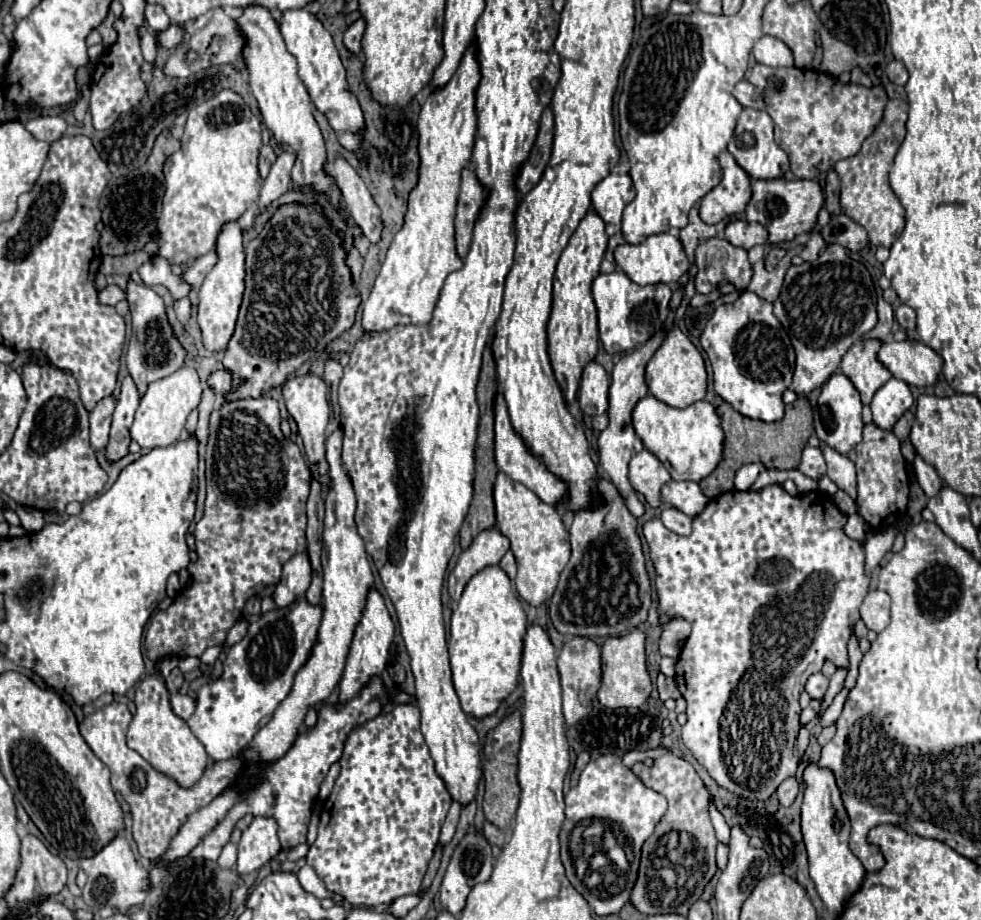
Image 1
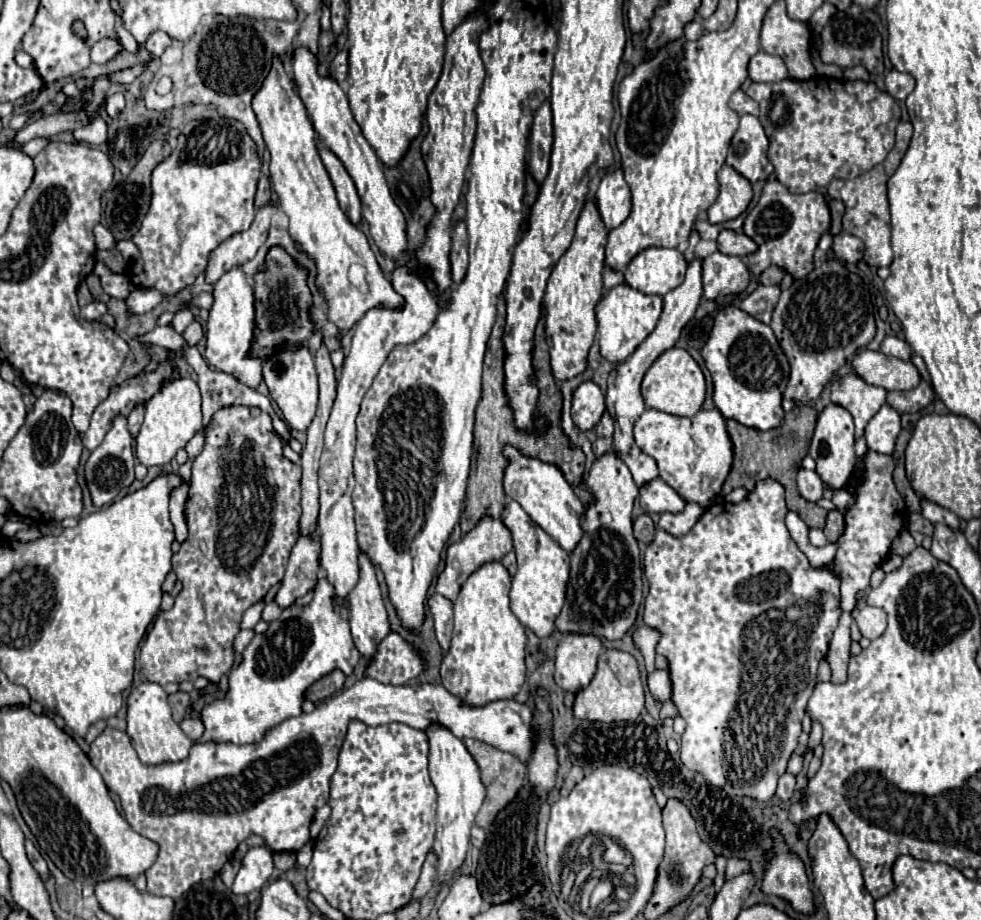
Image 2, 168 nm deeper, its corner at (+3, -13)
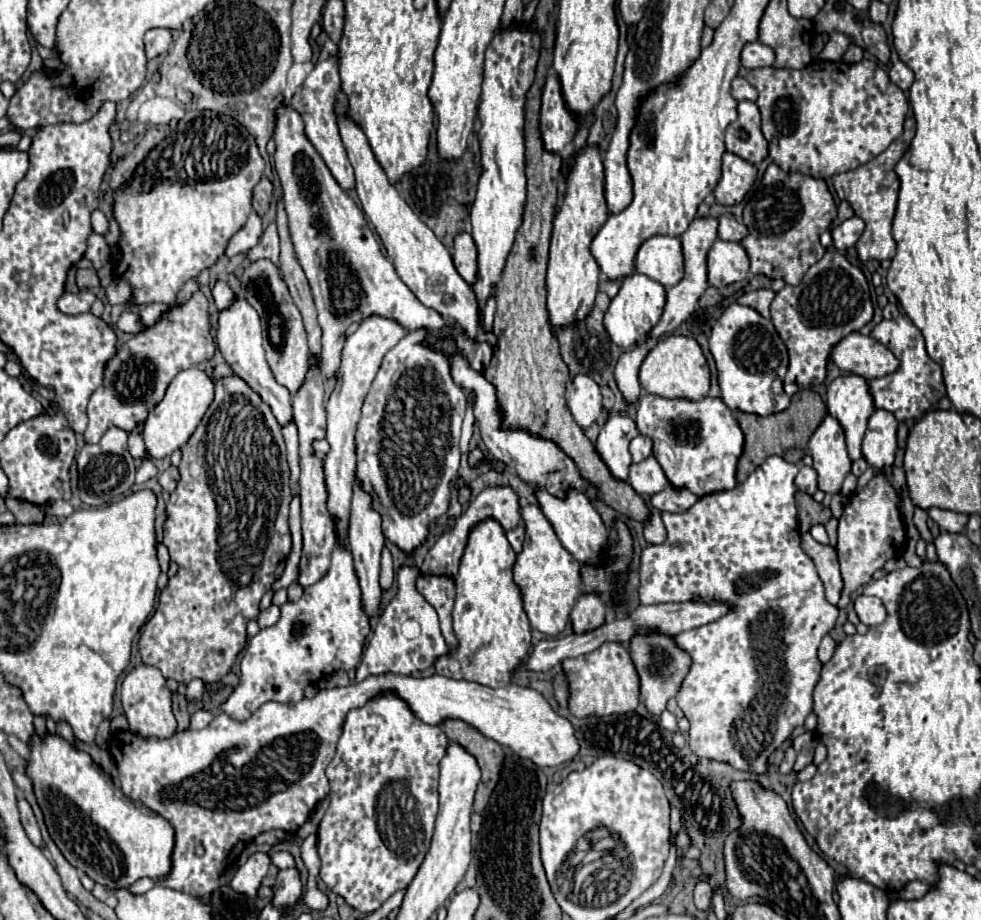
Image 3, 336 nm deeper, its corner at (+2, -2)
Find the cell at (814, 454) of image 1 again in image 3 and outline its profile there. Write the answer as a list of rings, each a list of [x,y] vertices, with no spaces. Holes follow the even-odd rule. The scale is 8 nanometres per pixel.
[[[801,465],[797,477],[795,477],[795,487],[807,495],[813,495],[817,491],[817,473],[813,467]]]

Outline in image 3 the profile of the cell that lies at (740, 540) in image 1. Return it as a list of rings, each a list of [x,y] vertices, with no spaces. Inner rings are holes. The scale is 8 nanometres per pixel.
[[[771,455],[771,457],[767,457],[767,461],[761,467],[757,467],[743,483],[737,483],[733,489],[703,495],[697,499],[697,503],[693,507],[689,507],[683,513],[663,513],[661,517],[663,517],[663,523],[667,529],[667,541],[663,545],[645,547],[641,553],[641,565],[639,565],[639,581],[641,581],[639,601],[643,605],[653,605],[653,603],[663,603],[663,601],[687,601],[687,597],[727,597],[727,601],[735,601],[735,605],[739,605],[739,609],[735,609],[735,613],[729,613],[727,617],[721,617],[719,621],[715,621],[711,625],[703,625],[699,629],[679,633],[675,637],[677,645],[681,649],[685,649],[693,659],[687,681],[683,681],[683,689],[679,689],[679,693],[677,693],[677,703],[691,723],[689,747],[695,755],[709,757],[715,761],[727,761],[727,763],[735,765],[735,769],[751,771],[757,775],[767,771],[767,759],[771,757],[771,753],[777,747],[781,747],[781,743],[793,733],[793,729],[797,725],[803,725],[805,717],[811,713],[813,689],[821,677],[821,667],[823,667],[823,663],[817,659],[817,647],[819,647],[821,639],[833,629],[833,625],[837,621],[837,613],[839,613],[839,609],[825,599],[823,581],[819,579],[811,557],[801,549],[801,535],[799,535],[797,511],[795,511],[797,489],[793,483],[797,471],[799,471],[799,467],[795,463],[787,463],[779,455]]]

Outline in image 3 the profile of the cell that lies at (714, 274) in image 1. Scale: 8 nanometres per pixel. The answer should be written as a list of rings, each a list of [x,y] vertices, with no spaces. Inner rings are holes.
[[[717,239],[709,249],[707,267],[709,267],[709,285],[721,289],[747,277],[749,257],[739,243]]]

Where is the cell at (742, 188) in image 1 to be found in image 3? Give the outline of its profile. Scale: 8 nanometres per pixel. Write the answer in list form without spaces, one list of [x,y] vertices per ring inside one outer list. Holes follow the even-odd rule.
[[[725,153],[723,175],[715,187],[715,201],[721,205],[737,205],[751,189],[755,177],[757,169],[751,163],[733,153]]]

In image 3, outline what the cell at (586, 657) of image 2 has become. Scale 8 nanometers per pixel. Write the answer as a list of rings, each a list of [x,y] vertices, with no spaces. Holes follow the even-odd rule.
[[[581,593],[573,611],[571,611],[571,623],[575,633],[585,633],[591,629],[597,629],[605,621],[605,605],[599,597],[599,593]]]

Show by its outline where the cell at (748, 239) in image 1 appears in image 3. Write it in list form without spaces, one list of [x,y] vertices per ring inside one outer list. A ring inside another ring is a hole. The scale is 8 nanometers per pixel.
[[[731,213],[719,217],[719,237],[723,241],[741,241],[747,235],[747,227],[739,223]]]

